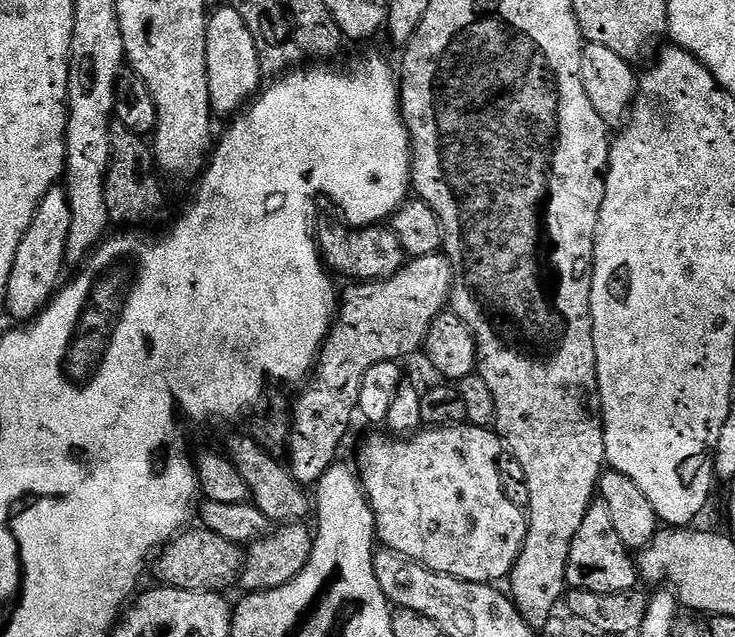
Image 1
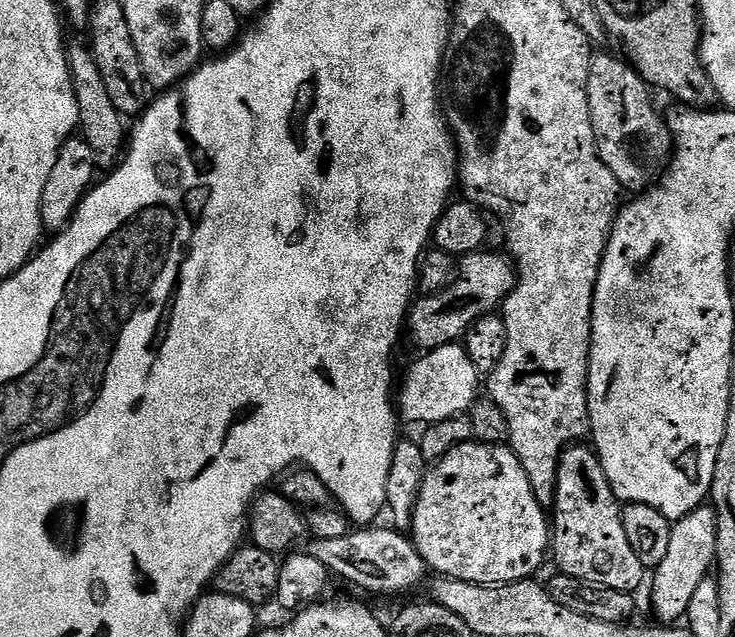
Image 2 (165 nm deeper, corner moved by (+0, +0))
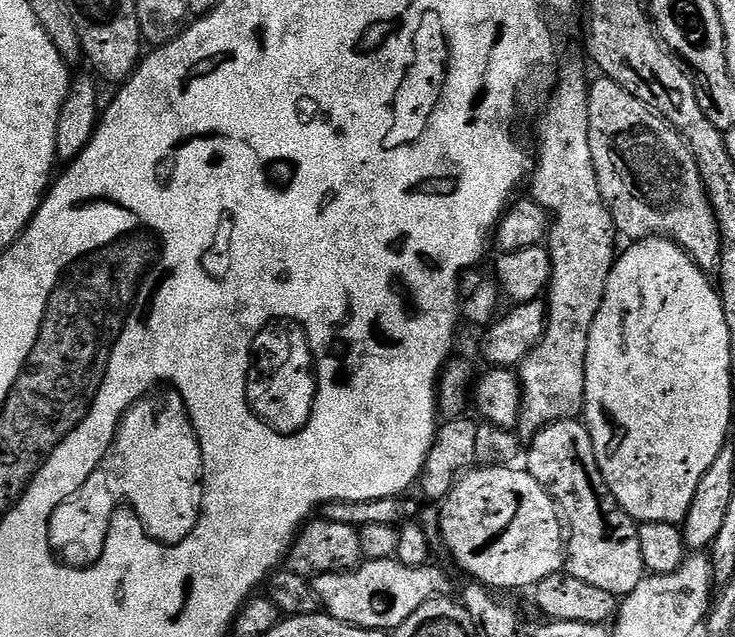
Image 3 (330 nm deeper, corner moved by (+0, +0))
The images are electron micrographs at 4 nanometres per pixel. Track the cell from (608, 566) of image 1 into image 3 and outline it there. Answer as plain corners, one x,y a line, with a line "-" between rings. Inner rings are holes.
579,419
559,420
547,424
531,437
526,448
526,470
548,495
556,501
556,507
562,513
566,525
566,572
574,578
582,578
582,582
590,582
590,586
598,586
598,590
606,590
611,596
623,598
628,596
642,582
646,569
642,562
642,546
638,546
638,524
627,516
624,508
614,498
610,486
600,473
600,467
594,454
594,442
588,433
588,425

